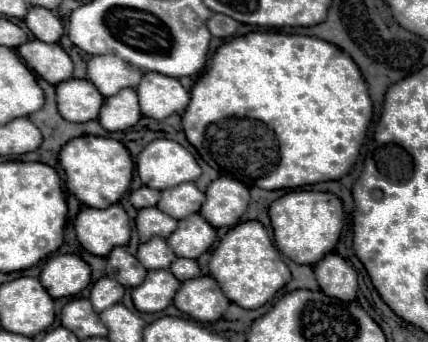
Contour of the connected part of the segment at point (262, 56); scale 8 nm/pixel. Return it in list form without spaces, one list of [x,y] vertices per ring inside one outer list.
[[[252,31],[244,37],[225,40],[224,45],[218,47],[218,51],[212,55],[208,64],[205,69],[206,73],[202,73],[192,87],[192,99],[190,99],[188,109],[181,116],[181,122],[186,139],[196,147],[200,157],[210,167],[218,169],[222,175],[242,181],[244,185],[256,185],[262,189],[294,189],[294,187],[312,185],[312,183],[320,183],[320,181],[340,179],[350,171],[350,167],[354,165],[354,161],[358,157],[368,123],[372,119],[372,101],[370,101],[368,87],[366,87],[366,81],[364,81],[358,65],[352,61],[352,57],[346,51],[342,51],[336,45],[322,41],[318,37],[272,33],[272,31]]]

